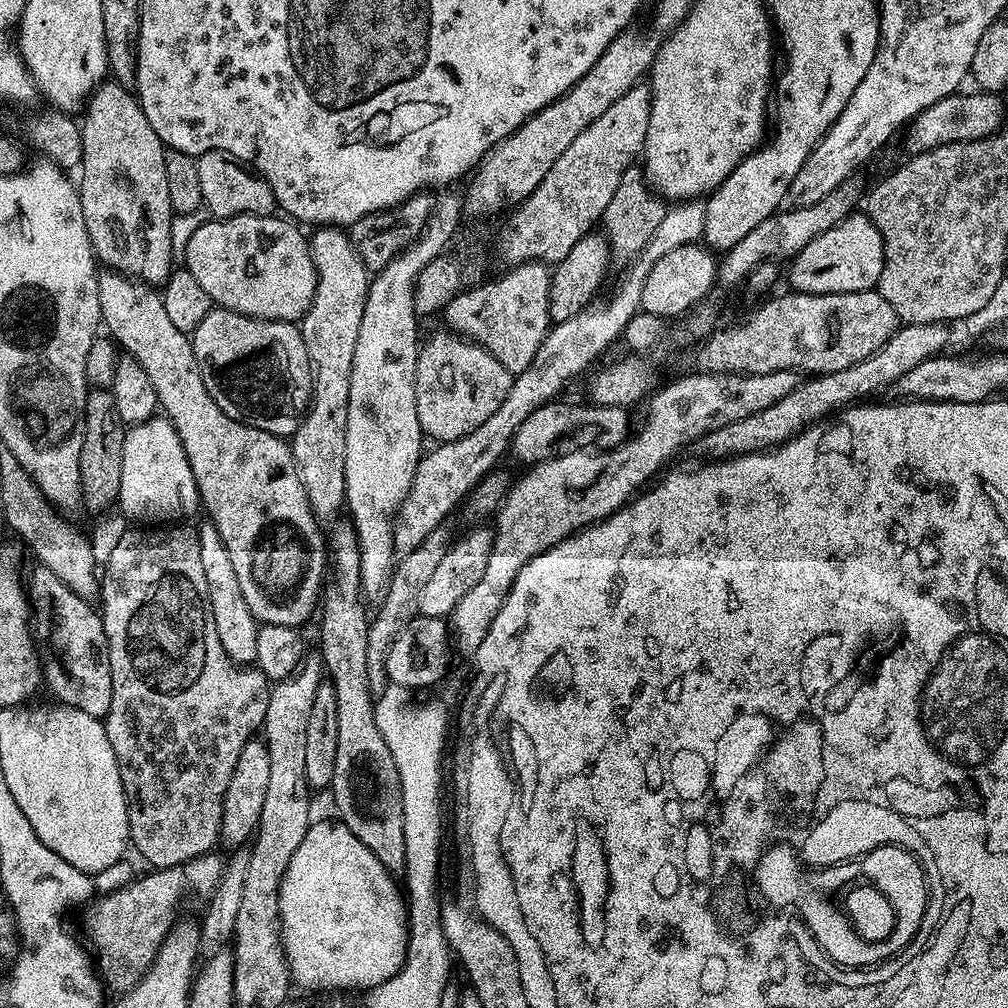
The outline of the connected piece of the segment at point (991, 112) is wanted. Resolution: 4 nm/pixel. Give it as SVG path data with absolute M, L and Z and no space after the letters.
M983 90L964 91L957 91L934 102L934 106L922 110L910 121L903 133L905 153L929 152L938 146L946 146L954 142L981 140L987 136L994 136L1000 131L1000 125L1005 123L1006 116L1003 106L996 101L999 99Z

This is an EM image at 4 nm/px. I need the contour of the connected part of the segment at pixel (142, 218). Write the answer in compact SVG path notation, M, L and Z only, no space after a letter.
M115 82L97 84L82 115L84 120L80 124L80 133L84 159L78 169L78 191L82 202L82 222L86 222L92 251L96 253L97 261L113 271L153 286L163 285L174 271L174 246L170 242L174 213L166 187L165 146L158 134L154 134L154 126L150 126L150 121L146 119L140 101L129 89Z

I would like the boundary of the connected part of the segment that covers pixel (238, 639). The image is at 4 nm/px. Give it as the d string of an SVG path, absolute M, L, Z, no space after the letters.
M204 522L198 528L200 538L200 557L202 570L206 574L206 594L210 598L210 610L214 614L214 630L218 630L218 642L222 642L222 650L233 662L248 666L255 661L258 639L258 621L250 614L250 606L246 606L246 598L242 598L242 589L238 587L238 577L234 574L234 566L230 563L230 554L226 554L226 546L211 522Z

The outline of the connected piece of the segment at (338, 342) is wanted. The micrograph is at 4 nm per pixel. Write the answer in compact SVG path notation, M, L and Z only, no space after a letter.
M320 226L311 233L310 247L316 271L314 302L298 327L306 342L312 363L312 402L300 421L298 430L290 438L296 472L300 475L306 498L317 521L331 521L336 511L345 507L344 483L346 482L346 410L350 398L350 370L354 362L354 342L358 342L358 326L362 326L362 310L366 306L370 273L362 258L354 250L351 235L340 226Z

